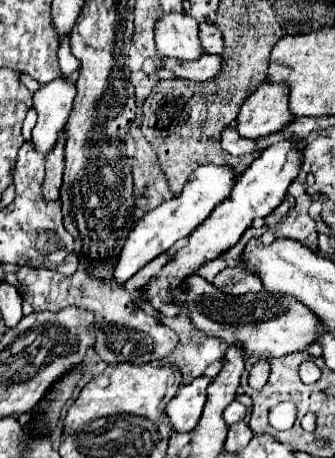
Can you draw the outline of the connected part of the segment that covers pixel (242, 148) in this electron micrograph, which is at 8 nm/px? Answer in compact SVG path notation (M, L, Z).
M225 129L223 137L221 137L221 145L227 153L231 155L249 155L249 153L257 153L259 147L255 141L251 139L243 139L235 129Z

